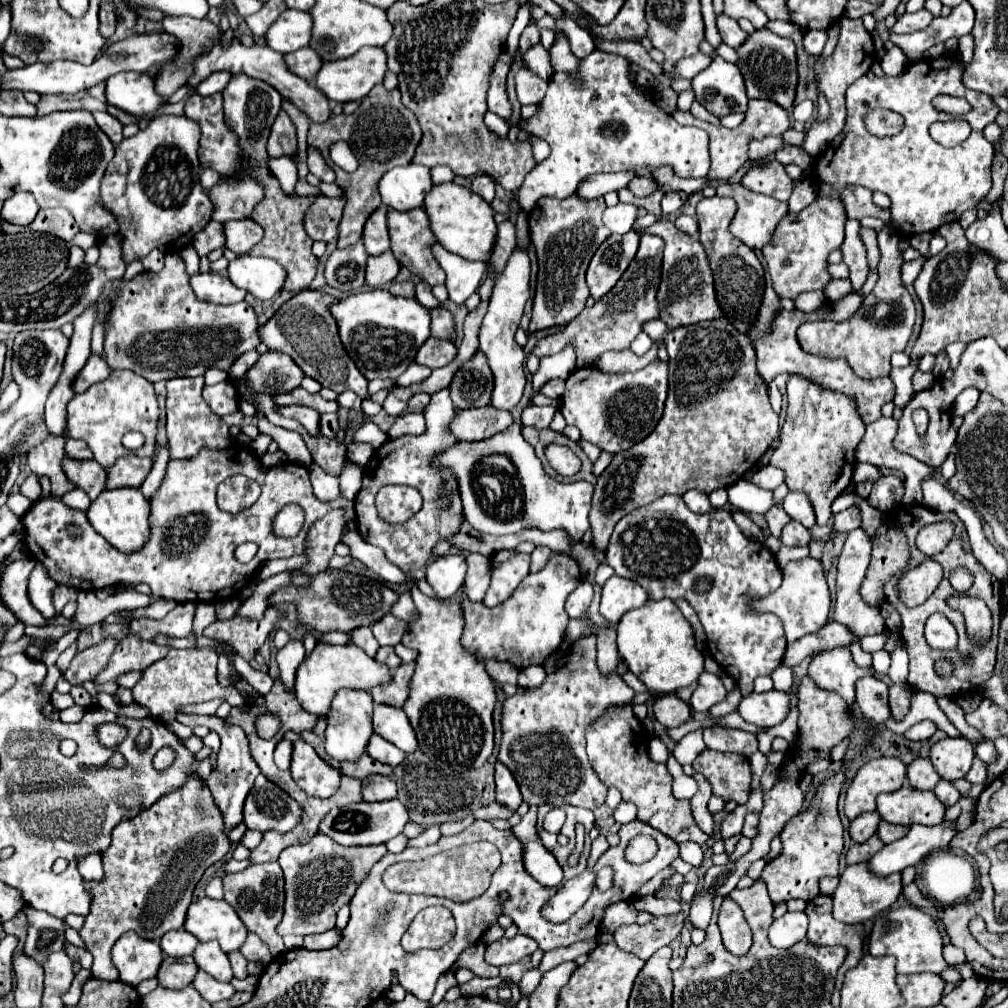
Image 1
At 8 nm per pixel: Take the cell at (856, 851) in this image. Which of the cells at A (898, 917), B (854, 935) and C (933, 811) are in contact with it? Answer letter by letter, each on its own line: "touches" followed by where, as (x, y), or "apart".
A: apart
B: apart
C: apart

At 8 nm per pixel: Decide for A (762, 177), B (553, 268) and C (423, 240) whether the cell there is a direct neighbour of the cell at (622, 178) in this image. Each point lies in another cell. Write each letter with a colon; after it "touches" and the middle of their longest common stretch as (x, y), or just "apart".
A: apart
B: touches (588, 198)
C: apart

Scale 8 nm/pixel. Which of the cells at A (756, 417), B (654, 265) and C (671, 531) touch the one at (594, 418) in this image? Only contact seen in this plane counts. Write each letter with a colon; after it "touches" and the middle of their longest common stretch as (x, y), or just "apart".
A: touches (658, 421)
B: touches (584, 366)
C: apart

